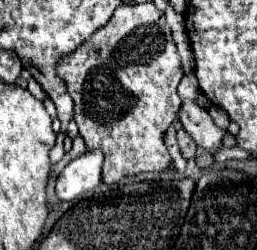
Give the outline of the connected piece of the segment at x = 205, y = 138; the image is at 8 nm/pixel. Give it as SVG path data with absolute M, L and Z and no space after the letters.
M183 101L177 119L181 121L183 129L195 139L199 147L205 147L211 151L221 145L221 137L225 135L225 131L213 123L209 113L201 109L197 101Z

